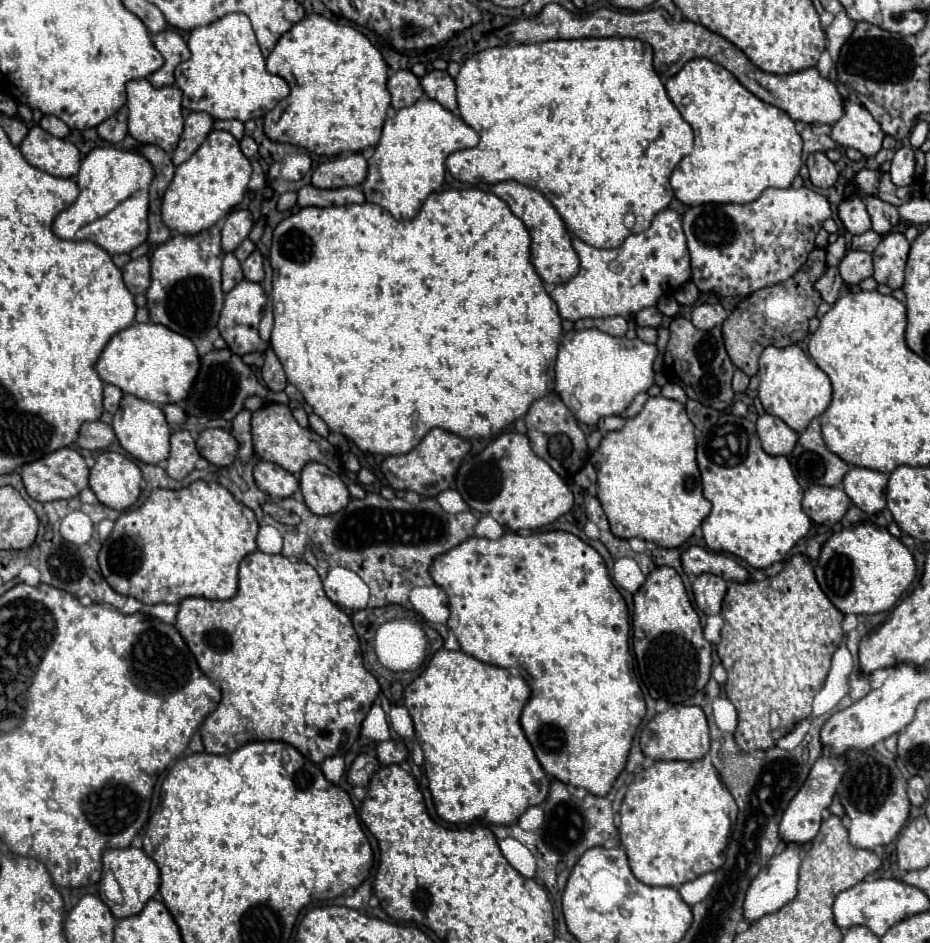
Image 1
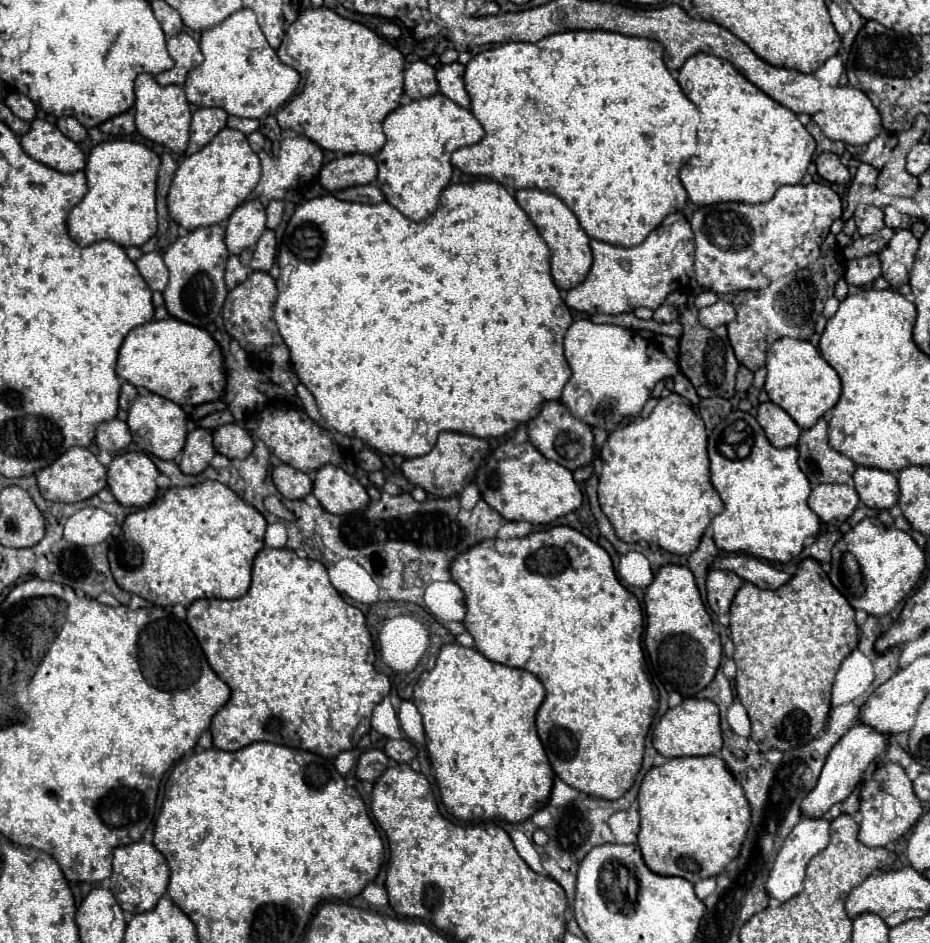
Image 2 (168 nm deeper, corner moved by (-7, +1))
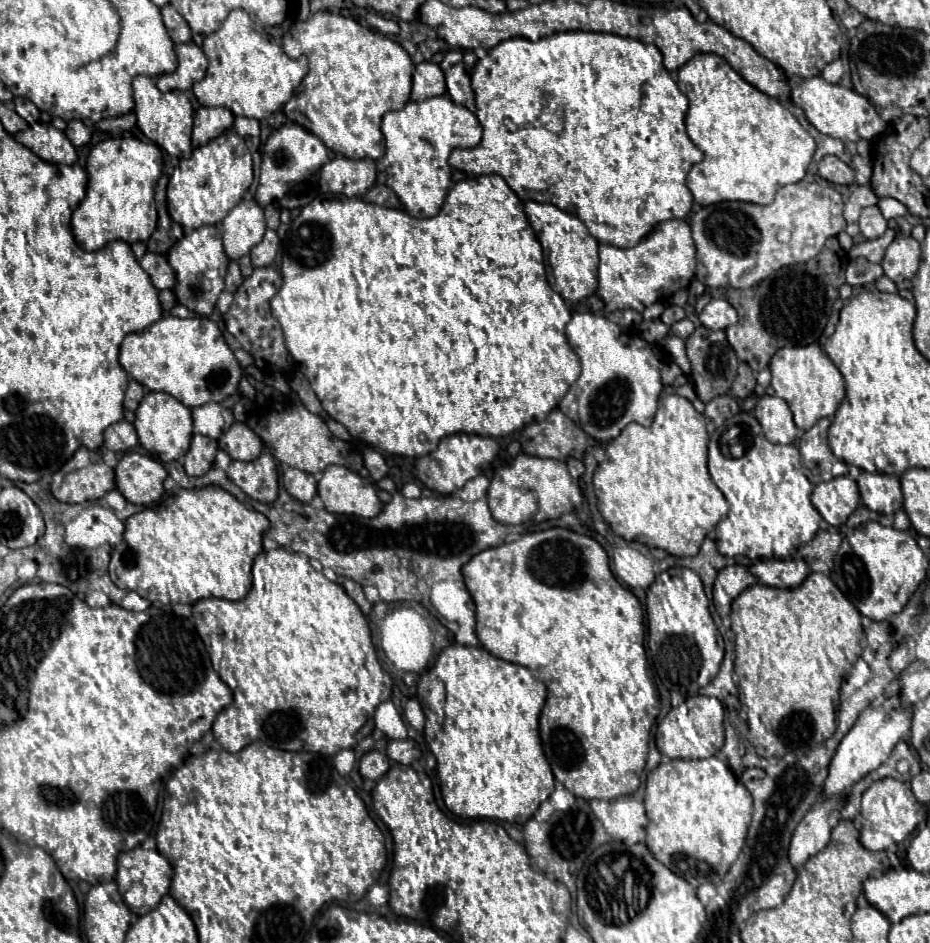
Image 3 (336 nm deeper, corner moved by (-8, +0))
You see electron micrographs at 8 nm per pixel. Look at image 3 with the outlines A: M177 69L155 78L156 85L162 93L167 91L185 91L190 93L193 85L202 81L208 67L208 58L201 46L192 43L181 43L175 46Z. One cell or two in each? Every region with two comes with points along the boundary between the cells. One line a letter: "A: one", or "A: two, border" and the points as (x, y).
A: one

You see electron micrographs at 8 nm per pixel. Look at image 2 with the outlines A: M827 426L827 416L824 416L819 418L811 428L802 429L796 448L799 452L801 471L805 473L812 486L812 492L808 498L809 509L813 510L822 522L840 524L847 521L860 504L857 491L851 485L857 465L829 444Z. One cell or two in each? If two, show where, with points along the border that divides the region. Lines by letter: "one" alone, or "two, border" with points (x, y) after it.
A: two, border (850, 483), (821, 482), (812, 487)

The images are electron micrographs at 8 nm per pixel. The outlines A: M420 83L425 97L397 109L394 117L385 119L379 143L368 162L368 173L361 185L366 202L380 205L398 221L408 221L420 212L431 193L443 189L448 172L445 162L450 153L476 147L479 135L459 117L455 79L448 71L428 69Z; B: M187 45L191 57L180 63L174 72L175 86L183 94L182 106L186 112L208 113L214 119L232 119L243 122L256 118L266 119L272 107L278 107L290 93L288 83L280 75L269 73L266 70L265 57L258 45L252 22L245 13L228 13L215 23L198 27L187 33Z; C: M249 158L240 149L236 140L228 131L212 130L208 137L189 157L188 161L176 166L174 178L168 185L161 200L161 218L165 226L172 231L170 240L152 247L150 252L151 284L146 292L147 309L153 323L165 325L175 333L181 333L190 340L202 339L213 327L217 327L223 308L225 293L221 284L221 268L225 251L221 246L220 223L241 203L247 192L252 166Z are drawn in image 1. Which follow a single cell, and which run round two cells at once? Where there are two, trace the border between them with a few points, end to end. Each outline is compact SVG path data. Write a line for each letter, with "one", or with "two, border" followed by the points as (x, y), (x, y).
A: two, border (425, 97), (433, 98), (449, 110), (455, 112)
B: one
C: two, border (217, 224), (215, 223), (194, 234), (174, 233)

